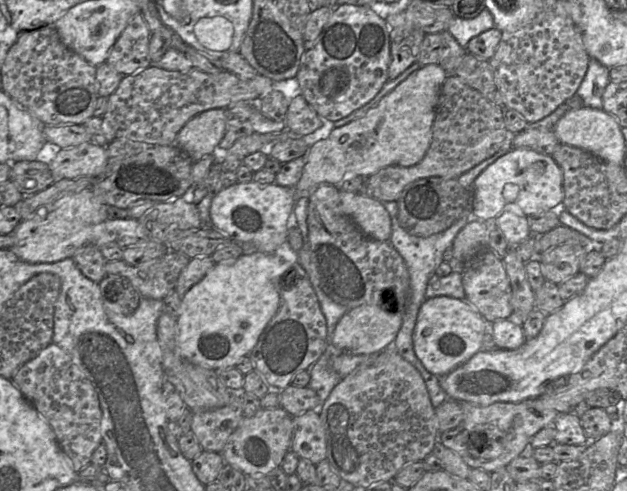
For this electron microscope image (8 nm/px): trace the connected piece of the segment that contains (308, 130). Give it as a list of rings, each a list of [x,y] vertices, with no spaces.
[[[302,94],[295,96],[289,102],[284,122],[286,129],[299,135],[311,134],[322,125],[317,112],[308,104]]]

